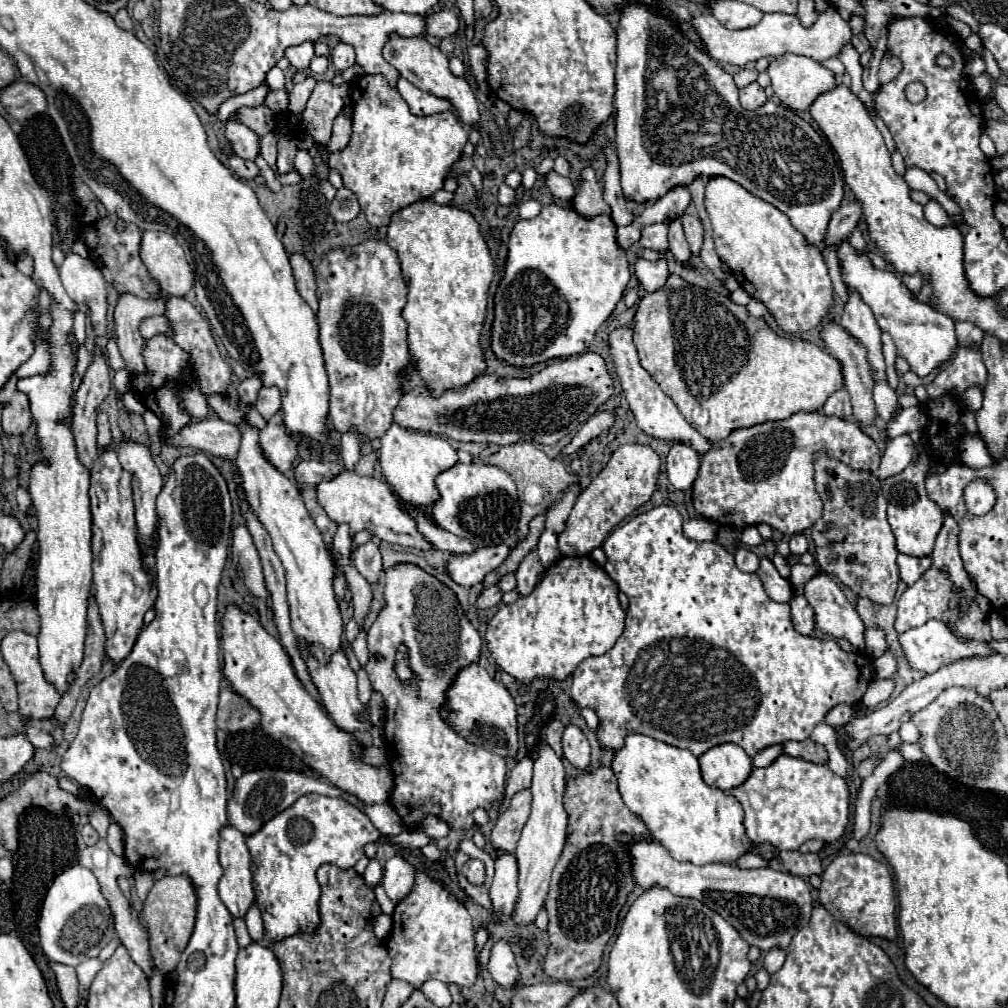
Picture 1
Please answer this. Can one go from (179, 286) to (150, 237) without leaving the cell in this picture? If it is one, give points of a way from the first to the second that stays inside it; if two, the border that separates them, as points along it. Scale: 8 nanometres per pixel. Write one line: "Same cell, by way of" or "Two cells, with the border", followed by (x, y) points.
Same cell, by way of (166, 260)

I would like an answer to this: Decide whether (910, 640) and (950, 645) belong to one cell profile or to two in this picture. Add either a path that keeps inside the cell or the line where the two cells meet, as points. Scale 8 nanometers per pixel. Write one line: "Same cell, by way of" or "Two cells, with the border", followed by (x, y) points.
Same cell, by way of (913, 634), (939, 634)

